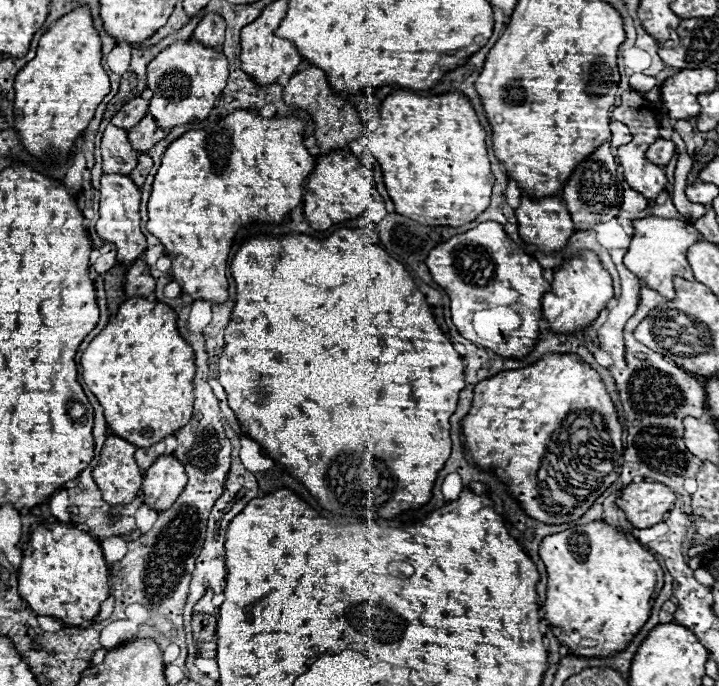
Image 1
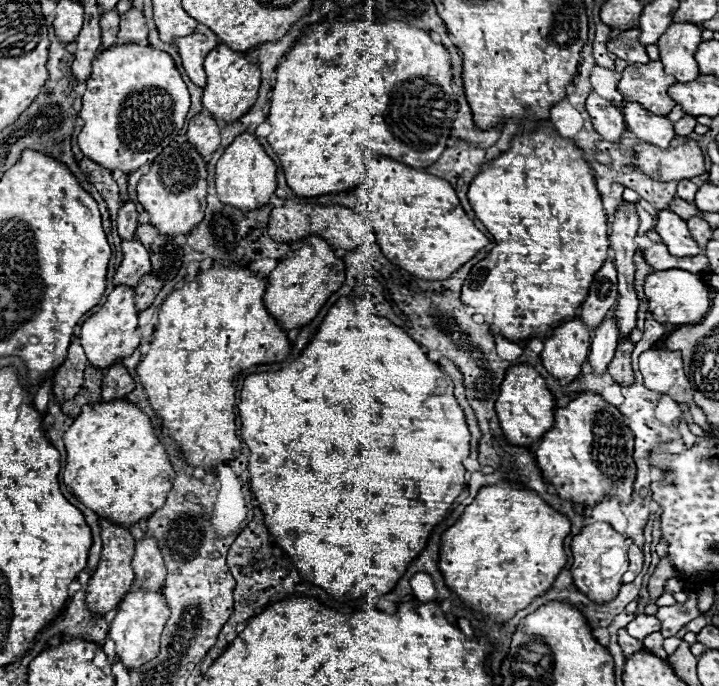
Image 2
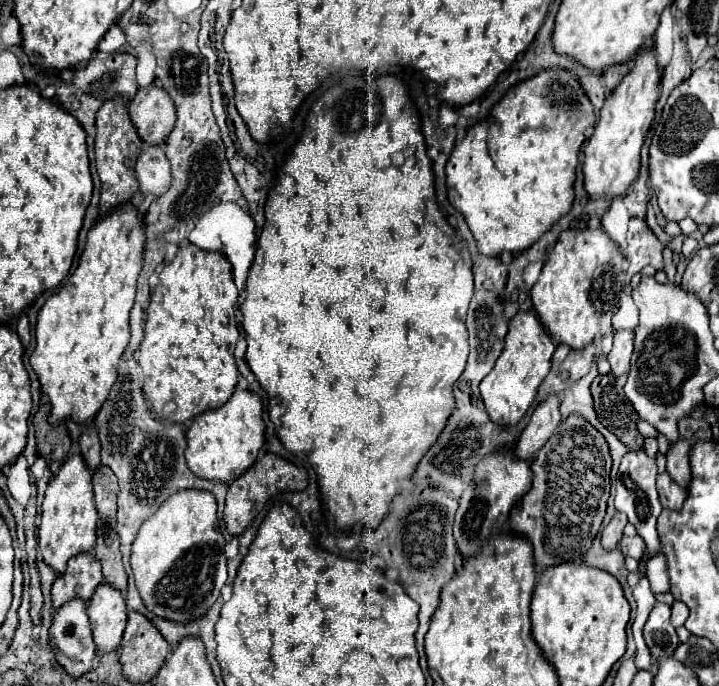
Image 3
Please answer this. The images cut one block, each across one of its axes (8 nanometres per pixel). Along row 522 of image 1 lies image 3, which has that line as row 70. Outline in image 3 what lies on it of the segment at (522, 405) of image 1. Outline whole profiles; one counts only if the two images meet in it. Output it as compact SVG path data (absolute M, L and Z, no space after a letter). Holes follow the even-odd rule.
M548 68L540 74L536 74L534 78L522 82L522 84L516 84L514 88L510 88L506 92L506 96L490 110L490 116L478 124L474 124L464 140L460 144L454 146L452 154L450 154L450 160L446 164L446 190L448 190L448 200L450 204L464 216L474 240L478 242L478 250L484 254L484 256L500 256L502 252L510 252L510 254L520 254L524 252L526 248L530 248L532 244L536 244L540 240L542 234L546 234L564 214L570 212L572 208L572 200L574 200L574 190L572 190L572 184L574 184L574 178L576 178L576 164L578 164L578 152L580 152L580 146L584 144L586 140L586 134L590 132L590 128L594 126L594 110L592 110L592 104L588 102L584 90L580 88L578 80L562 70L562 68Z

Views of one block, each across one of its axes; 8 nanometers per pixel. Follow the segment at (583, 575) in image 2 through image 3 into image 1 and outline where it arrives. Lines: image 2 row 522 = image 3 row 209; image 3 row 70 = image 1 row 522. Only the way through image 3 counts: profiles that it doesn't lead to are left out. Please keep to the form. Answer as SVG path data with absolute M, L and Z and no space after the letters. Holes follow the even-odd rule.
M632 482L618 496L618 508L634 528L650 528L664 520L664 514L674 504L676 496L670 488L658 482Z

